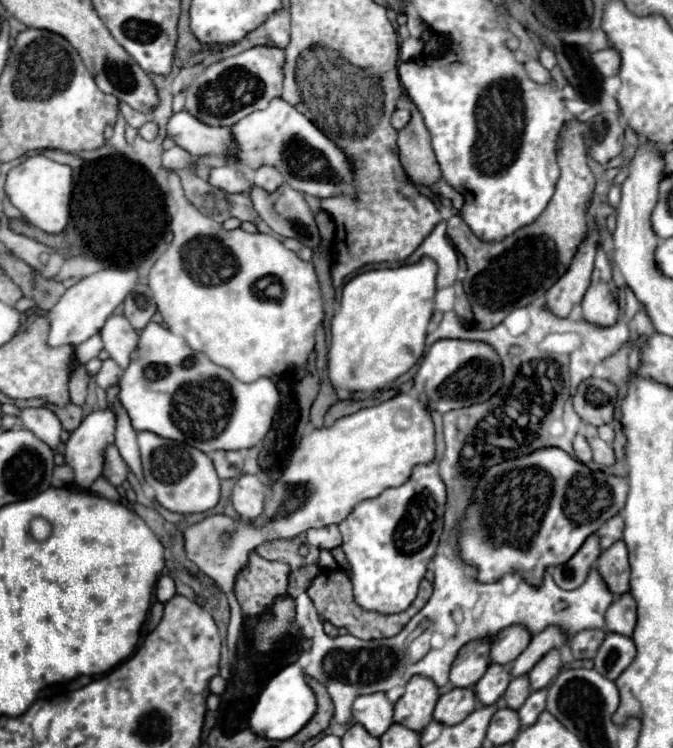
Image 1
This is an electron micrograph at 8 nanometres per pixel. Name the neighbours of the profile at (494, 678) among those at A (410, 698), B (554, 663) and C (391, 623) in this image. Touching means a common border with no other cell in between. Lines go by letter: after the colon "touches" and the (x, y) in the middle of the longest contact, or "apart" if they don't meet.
A: apart
B: apart
C: apart

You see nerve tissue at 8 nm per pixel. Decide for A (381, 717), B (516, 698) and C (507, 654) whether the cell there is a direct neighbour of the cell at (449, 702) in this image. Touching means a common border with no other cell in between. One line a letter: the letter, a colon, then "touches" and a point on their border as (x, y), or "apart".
A: apart
B: apart
C: apart

